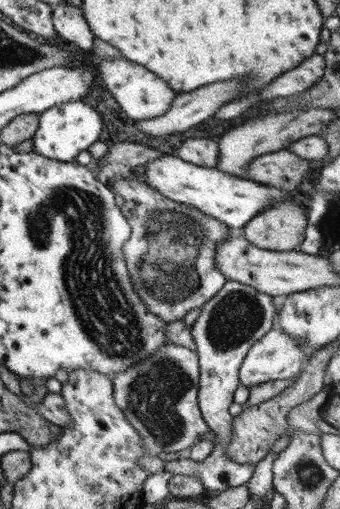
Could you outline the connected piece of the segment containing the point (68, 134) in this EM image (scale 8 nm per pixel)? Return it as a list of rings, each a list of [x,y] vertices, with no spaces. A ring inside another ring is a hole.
[[[72,100],[58,106],[54,106],[40,113],[39,127],[32,139],[34,152],[46,158],[55,158],[60,162],[74,161],[75,158],[92,146],[102,134],[104,120],[102,113],[92,105],[90,100]]]

